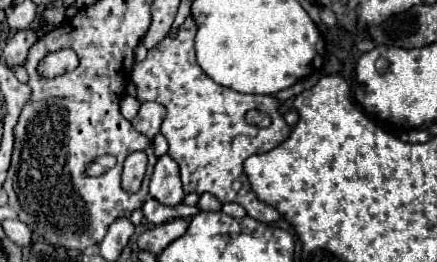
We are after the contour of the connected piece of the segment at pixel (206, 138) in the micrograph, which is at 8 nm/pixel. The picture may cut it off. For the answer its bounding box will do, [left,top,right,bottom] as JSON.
[130,16,292,222]

